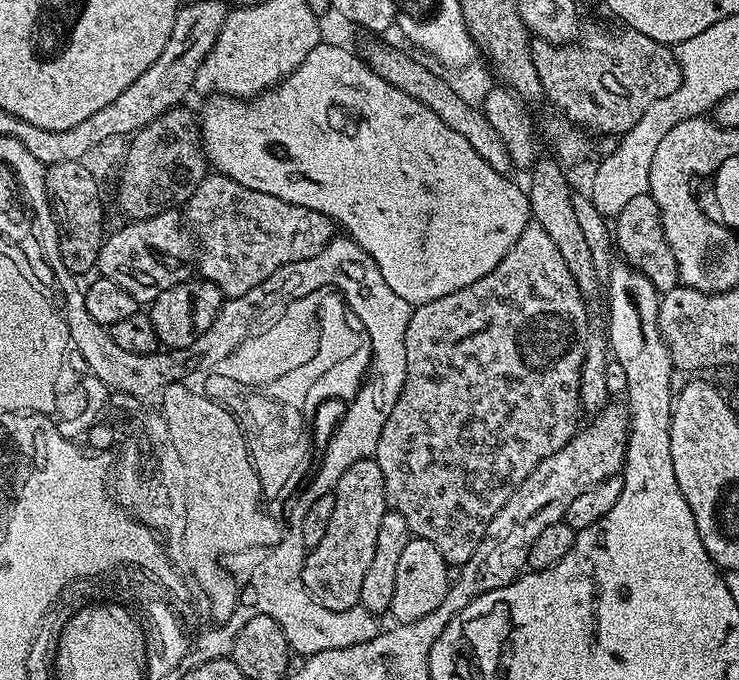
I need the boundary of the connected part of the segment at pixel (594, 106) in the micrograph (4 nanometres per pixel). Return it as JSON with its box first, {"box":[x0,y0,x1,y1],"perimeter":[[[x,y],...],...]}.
{"box":[534,27,680,138],"perimeter":[[[615,27],[592,28],[589,32],[587,29],[570,44],[551,44],[548,40],[537,39],[534,55],[547,103],[552,103],[568,119],[565,121],[569,125],[588,134],[601,132],[604,136],[619,138],[632,129],[634,122],[638,122],[638,118],[642,118],[642,114],[646,114],[646,110],[650,110],[658,98],[666,98],[666,94],[674,94],[674,90],[678,90],[680,67],[676,53],[669,45],[654,38],[646,38],[646,34],[633,28]]]}

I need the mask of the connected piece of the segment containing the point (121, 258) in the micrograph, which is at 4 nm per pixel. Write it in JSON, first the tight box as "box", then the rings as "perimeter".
{"box":[96,214,198,304],"perimeter":[[[165,214],[150,219],[131,221],[125,223],[126,226],[114,234],[109,233],[99,250],[98,262],[96,263],[97,273],[100,276],[109,277],[112,281],[117,281],[128,294],[135,298],[138,304],[144,304],[144,302],[145,304],[151,304],[163,291],[170,290],[178,282],[191,279],[192,272],[189,272],[188,269],[168,268],[157,255],[160,253],[168,258],[174,258],[180,264],[186,263],[187,260],[195,261],[197,259],[198,245],[193,233],[190,231],[185,217],[176,215],[180,214]]]}

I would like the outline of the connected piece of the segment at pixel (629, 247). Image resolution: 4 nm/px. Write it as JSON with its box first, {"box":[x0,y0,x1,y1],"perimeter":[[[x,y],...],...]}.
{"box":[614,192,680,294],"perimeter":[[[648,192],[638,194],[627,206],[614,217],[614,244],[625,261],[637,272],[641,272],[655,286],[656,291],[663,294],[674,290],[680,284],[678,266],[674,262],[674,252],[666,242],[666,234],[662,226],[662,214],[658,202]]]}

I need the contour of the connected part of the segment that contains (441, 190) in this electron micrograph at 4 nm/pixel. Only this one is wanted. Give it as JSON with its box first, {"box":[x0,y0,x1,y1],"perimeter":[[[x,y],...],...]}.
{"box":[199,42,530,306],"perimeter":[[[321,42],[314,50],[310,50],[310,54],[306,54],[306,62],[302,62],[302,66],[298,66],[298,70],[291,72],[286,79],[281,80],[276,87],[268,89],[267,92],[261,92],[255,98],[215,95],[205,104],[208,105],[204,108],[204,116],[202,112],[199,117],[200,134],[204,142],[204,155],[208,157],[209,165],[219,175],[228,176],[234,182],[238,182],[250,190],[258,190],[262,194],[274,194],[274,198],[282,198],[282,202],[290,202],[294,206],[306,206],[310,210],[318,210],[318,214],[329,216],[333,225],[340,227],[341,224],[348,231],[345,232],[347,239],[354,241],[358,246],[362,246],[365,256],[378,266],[378,270],[382,270],[382,278],[386,278],[386,286],[390,286],[390,290],[394,290],[394,294],[398,294],[398,298],[406,298],[406,302],[410,305],[415,306],[426,302],[434,302],[434,298],[446,298],[446,294],[454,294],[454,290],[462,290],[462,286],[470,286],[470,282],[478,282],[478,278],[490,274],[490,270],[494,270],[494,266],[498,266],[498,262],[502,262],[502,258],[512,249],[514,242],[518,242],[522,230],[530,223],[528,197],[525,189],[523,187],[519,188],[515,184],[515,179],[498,174],[498,170],[490,170],[490,166],[486,166],[486,162],[482,162],[482,157],[475,152],[474,146],[470,146],[470,142],[466,142],[466,138],[462,138],[462,134],[457,134],[454,130],[450,130],[450,126],[446,126],[446,122],[442,122],[442,118],[438,118],[438,114],[434,114],[434,110],[430,110],[430,106],[410,98],[410,94],[402,94],[402,90],[398,90],[398,86],[390,86],[390,82],[378,78],[378,74],[374,74],[374,70],[370,70],[368,63],[357,53],[355,56],[348,48],[339,48],[336,44]]]}

